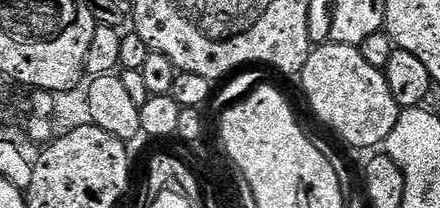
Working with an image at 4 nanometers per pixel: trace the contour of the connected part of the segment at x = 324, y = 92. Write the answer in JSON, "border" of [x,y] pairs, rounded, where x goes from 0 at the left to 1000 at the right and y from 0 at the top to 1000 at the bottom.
{"border":[[[752,197],[739,216],[707,236],[682,361],[686,433],[716,558],[795,702],[866,707],[900,615],[909,543],[875,351],[832,288],[811,221]]]}

